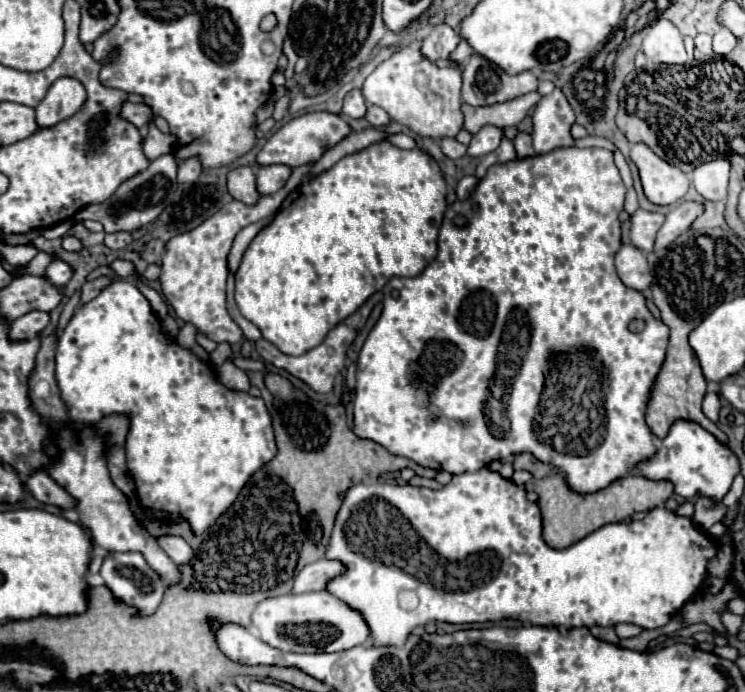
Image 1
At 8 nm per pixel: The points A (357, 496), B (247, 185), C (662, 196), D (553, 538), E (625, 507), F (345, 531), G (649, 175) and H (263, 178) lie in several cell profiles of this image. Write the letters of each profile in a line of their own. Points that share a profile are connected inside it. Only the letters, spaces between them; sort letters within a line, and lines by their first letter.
A F
B
C G
D E
H

